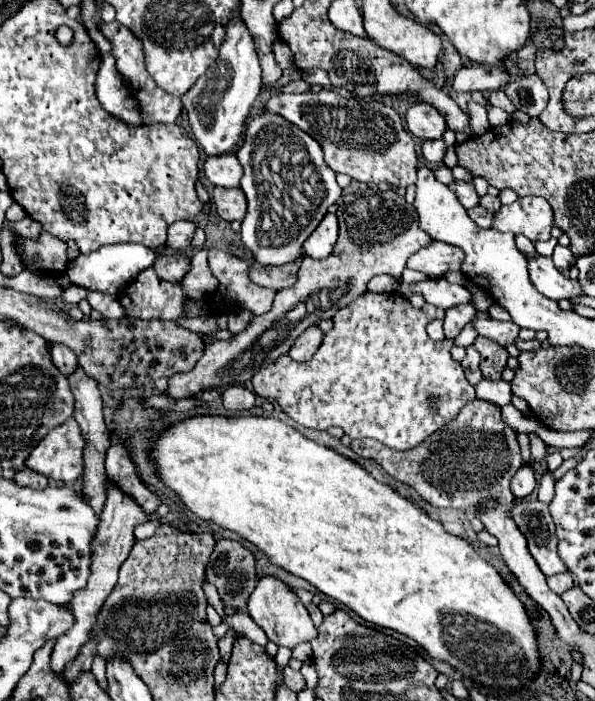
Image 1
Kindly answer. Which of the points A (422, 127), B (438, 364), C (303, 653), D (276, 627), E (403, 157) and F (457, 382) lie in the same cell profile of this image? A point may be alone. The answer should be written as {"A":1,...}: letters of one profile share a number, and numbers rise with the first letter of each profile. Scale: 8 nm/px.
{"A":1,"B":2,"C":3,"D":4,"E":5,"F":2}

